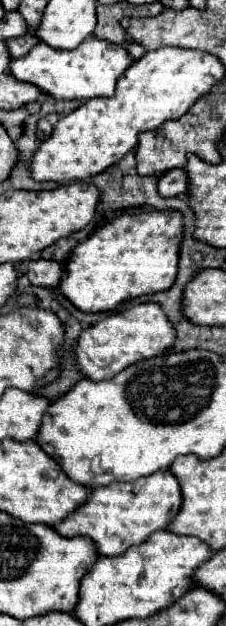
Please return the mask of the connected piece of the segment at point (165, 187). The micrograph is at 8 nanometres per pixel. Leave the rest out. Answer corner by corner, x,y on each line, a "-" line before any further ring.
173,169
159,177
159,193
163,197
179,197
189,193
189,177
185,169

